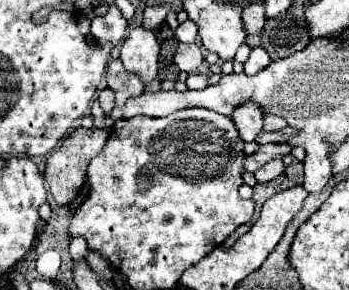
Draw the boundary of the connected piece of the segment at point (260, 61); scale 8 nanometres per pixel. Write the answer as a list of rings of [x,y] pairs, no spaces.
[[[252,47],[250,57],[248,57],[248,61],[244,63],[244,73],[246,73],[246,75],[256,75],[256,73],[262,71],[264,67],[268,67],[268,63],[270,63],[270,57],[268,57],[266,49],[264,49],[264,47]]]

